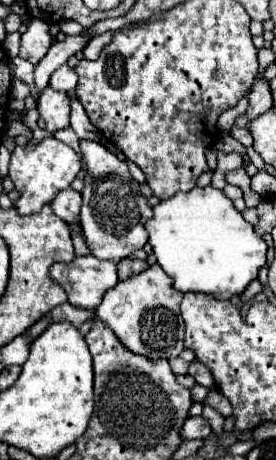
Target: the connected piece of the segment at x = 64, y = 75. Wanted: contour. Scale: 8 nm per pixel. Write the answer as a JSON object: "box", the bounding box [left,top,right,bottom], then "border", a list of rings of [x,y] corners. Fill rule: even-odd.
{"box":[50,63,78,93],"border":[[[66,63],[60,65],[60,67],[52,73],[52,77],[50,77],[50,87],[56,89],[56,91],[64,91],[64,93],[68,93],[70,89],[74,89],[76,83],[78,83],[76,71],[74,71],[72,67],[68,67]]]}

